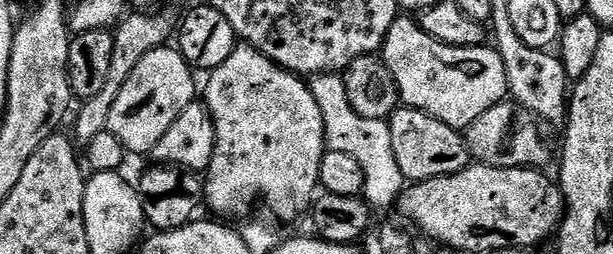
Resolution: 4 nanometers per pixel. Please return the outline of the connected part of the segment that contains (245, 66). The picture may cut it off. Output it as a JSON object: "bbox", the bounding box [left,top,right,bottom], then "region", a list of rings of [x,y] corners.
{"bbox":[204,42,327,220],"region":[[[242,42],[235,47],[232,54],[228,54],[228,58],[219,68],[213,69],[209,73],[210,81],[206,84],[206,97],[204,103],[206,109],[212,114],[214,125],[216,126],[217,140],[214,141],[214,157],[210,163],[210,167],[204,173],[204,183],[206,186],[206,207],[215,217],[230,218],[226,216],[242,216],[247,217],[250,213],[250,207],[254,204],[257,196],[262,196],[262,200],[279,216],[277,219],[294,220],[297,216],[302,216],[311,211],[312,205],[316,200],[316,193],[319,191],[320,185],[320,162],[327,152],[326,147],[326,127],[324,126],[324,114],[320,110],[320,106],[316,102],[316,98],[312,94],[309,83],[303,77],[288,71],[287,68],[281,66],[275,61],[270,60],[260,50],[256,50],[252,45]]]}

